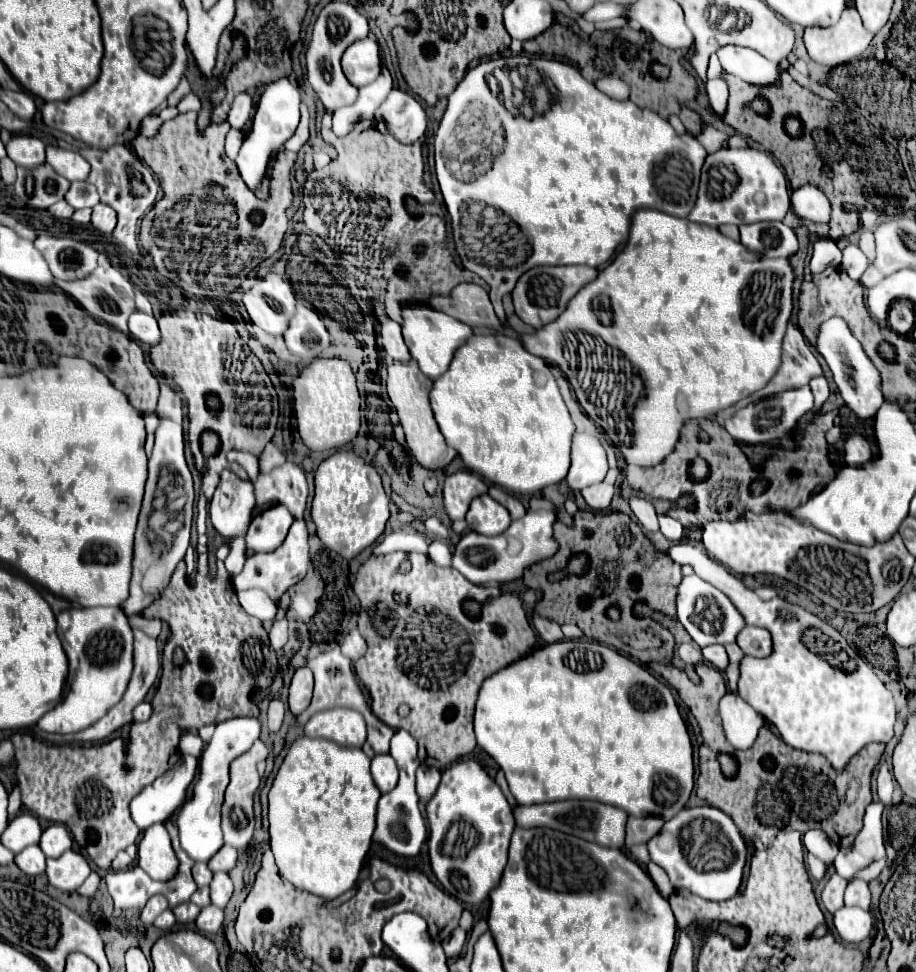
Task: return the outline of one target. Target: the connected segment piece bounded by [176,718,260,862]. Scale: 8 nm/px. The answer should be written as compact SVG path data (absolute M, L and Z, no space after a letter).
M230 718L216 724L216 732L212 740L206 744L200 758L200 778L194 784L194 796L180 808L176 820L180 830L180 844L194 862L208 862L224 846L224 836L220 828L220 808L224 804L224 792L228 786L228 764L240 754L248 752L258 738L258 718Z

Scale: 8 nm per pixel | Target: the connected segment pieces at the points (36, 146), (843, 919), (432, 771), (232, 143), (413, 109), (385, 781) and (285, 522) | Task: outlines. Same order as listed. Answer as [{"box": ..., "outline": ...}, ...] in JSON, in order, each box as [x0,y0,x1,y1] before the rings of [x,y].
[{"box":[6,134,46,168],"outline":[[[14,134],[6,144],[8,156],[24,168],[36,168],[46,160],[46,144],[30,134]]]},{"box":[834,906,874,944],"outline":[[[844,906],[834,914],[834,928],[844,942],[858,944],[870,936],[874,928],[874,916],[868,910]]]},{"box":[416,764,442,804],"outline":[[[422,764],[418,768],[418,772],[416,772],[416,792],[418,792],[422,804],[432,800],[432,796],[436,794],[436,788],[440,786],[440,778],[442,778],[440,768],[426,766],[426,764]]]},{"box":[226,130,244,160],"outline":[[[230,130],[228,136],[226,136],[226,158],[234,160],[238,156],[238,150],[240,150],[240,144],[244,142],[244,134],[240,130]]]},{"box":[378,88,428,144],"outline":[[[394,88],[386,102],[378,108],[384,118],[388,132],[402,144],[412,144],[420,140],[426,132],[428,118],[424,106],[408,92]]]},{"box":[372,754,398,794],"outline":[[[390,754],[372,758],[372,776],[382,794],[390,792],[398,784],[398,766]]]},{"box":[246,504,294,552],"outline":[[[276,504],[264,510],[250,524],[250,530],[246,536],[248,550],[250,552],[276,550],[284,542],[284,536],[288,534],[288,528],[292,526],[292,522],[294,522],[292,514],[282,504]]]}]

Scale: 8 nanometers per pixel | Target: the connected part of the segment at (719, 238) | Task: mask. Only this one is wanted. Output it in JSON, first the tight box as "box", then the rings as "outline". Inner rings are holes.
{"box":[520,210,794,466],"outline":[[[638,210],[632,216],[630,238],[626,248],[608,264],[594,282],[586,284],[576,298],[568,302],[568,308],[552,324],[546,324],[534,334],[520,334],[522,346],[536,356],[542,356],[546,362],[562,368],[566,378],[580,388],[574,372],[566,372],[564,358],[564,336],[568,332],[588,332],[598,334],[604,342],[614,342],[616,348],[632,362],[638,374],[646,382],[646,396],[636,402],[632,410],[632,444],[622,448],[622,454],[628,464],[654,466],[660,464],[676,446],[676,436],[686,420],[690,418],[708,418],[716,412],[734,406],[738,400],[758,392],[768,384],[768,380],[780,368],[782,356],[782,338],[792,314],[792,286],[794,270],[788,258],[774,260],[774,272],[784,274],[784,284],[780,284],[780,312],[766,334],[756,334],[752,328],[744,326],[740,294],[742,288],[750,282],[754,272],[764,270],[764,260],[748,252],[740,242],[726,238],[718,228],[702,226],[686,218],[674,218],[660,210]],[[604,300],[610,300],[610,320],[604,318]]]}

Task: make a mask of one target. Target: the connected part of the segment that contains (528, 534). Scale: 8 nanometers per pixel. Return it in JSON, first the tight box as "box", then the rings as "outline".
{"box":[452,510,558,584],"outline":[[[528,510],[524,518],[514,520],[510,528],[498,536],[482,536],[478,532],[468,532],[460,538],[460,542],[454,548],[452,566],[474,584],[486,584],[492,580],[496,582],[518,580],[522,578],[524,568],[528,568],[534,562],[550,558],[558,550],[558,544],[552,538],[554,520],[556,520],[554,512]]]}

